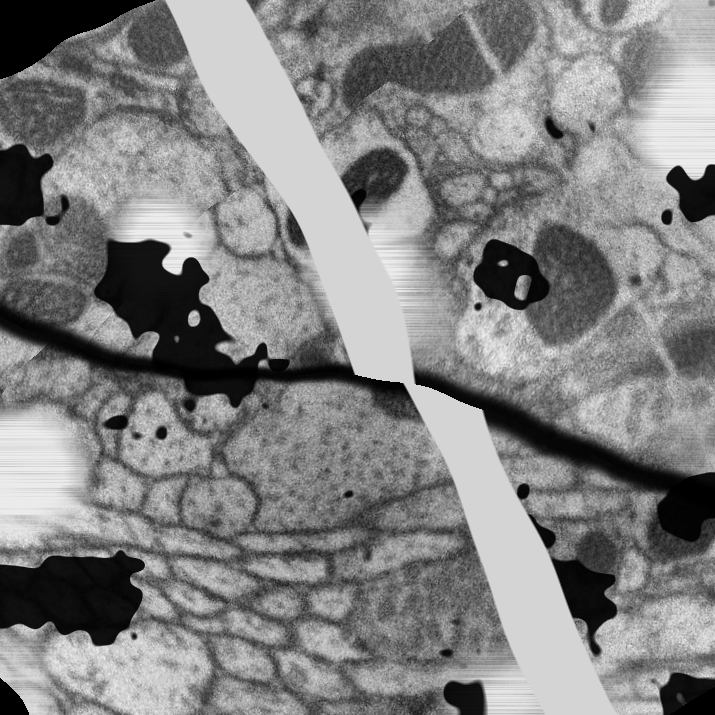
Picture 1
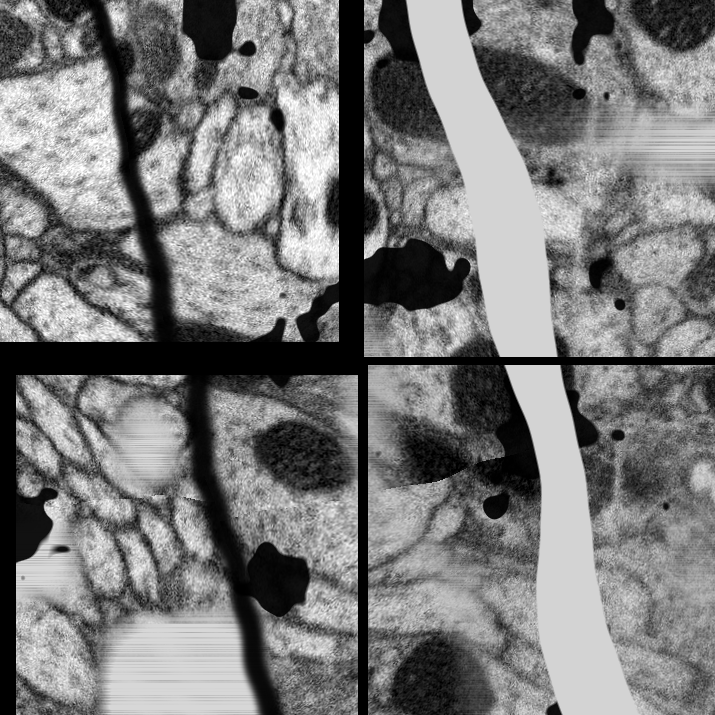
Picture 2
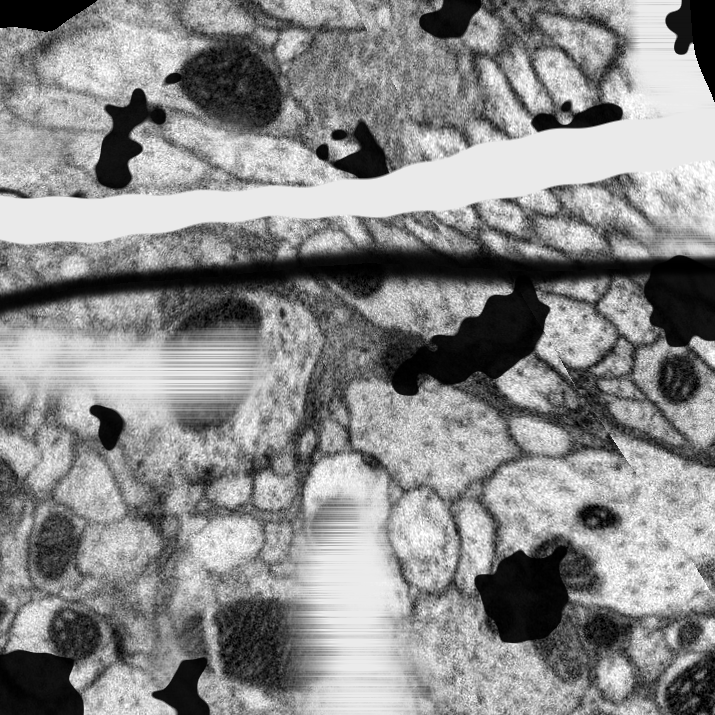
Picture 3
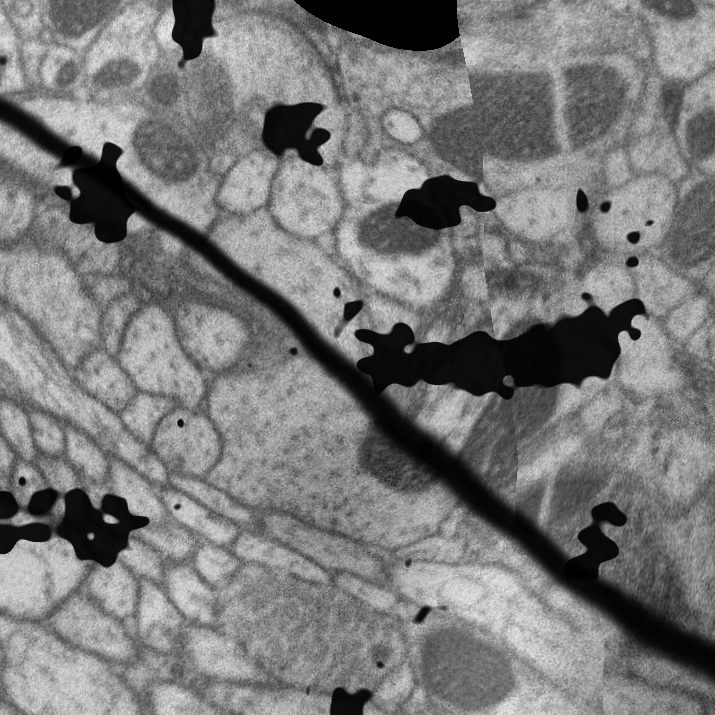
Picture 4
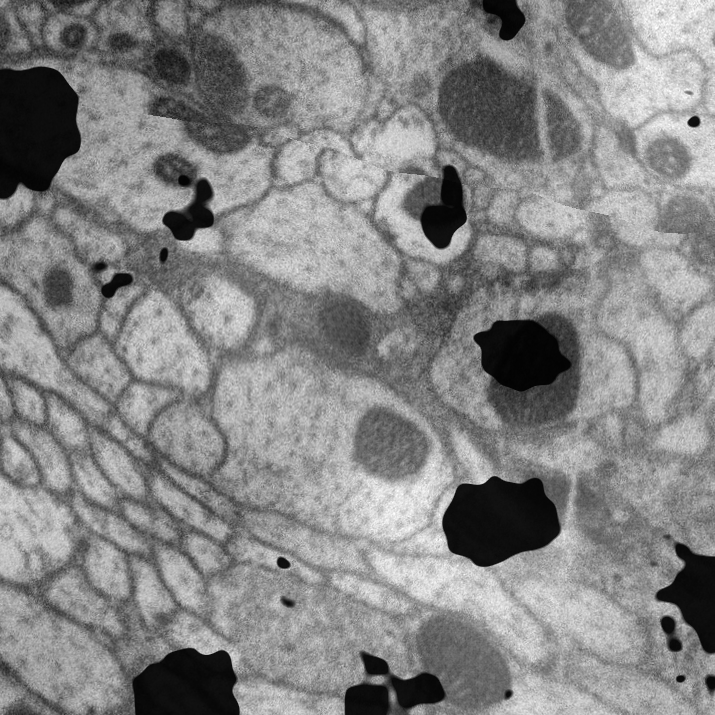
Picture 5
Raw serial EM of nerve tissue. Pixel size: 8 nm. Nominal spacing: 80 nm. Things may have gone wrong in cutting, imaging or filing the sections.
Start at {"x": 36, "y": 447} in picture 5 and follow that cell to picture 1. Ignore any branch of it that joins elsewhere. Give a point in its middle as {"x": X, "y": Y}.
{"x": 149, "y": 597}

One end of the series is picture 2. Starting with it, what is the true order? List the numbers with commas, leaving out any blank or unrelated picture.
2, 3, 5, 4, 1

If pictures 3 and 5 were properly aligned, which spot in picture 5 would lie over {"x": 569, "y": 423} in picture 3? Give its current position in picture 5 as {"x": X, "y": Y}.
{"x": 186, "y": 256}

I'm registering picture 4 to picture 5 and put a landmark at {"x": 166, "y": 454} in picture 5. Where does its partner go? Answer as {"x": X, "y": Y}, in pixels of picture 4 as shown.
{"x": 166, "y": 455}

